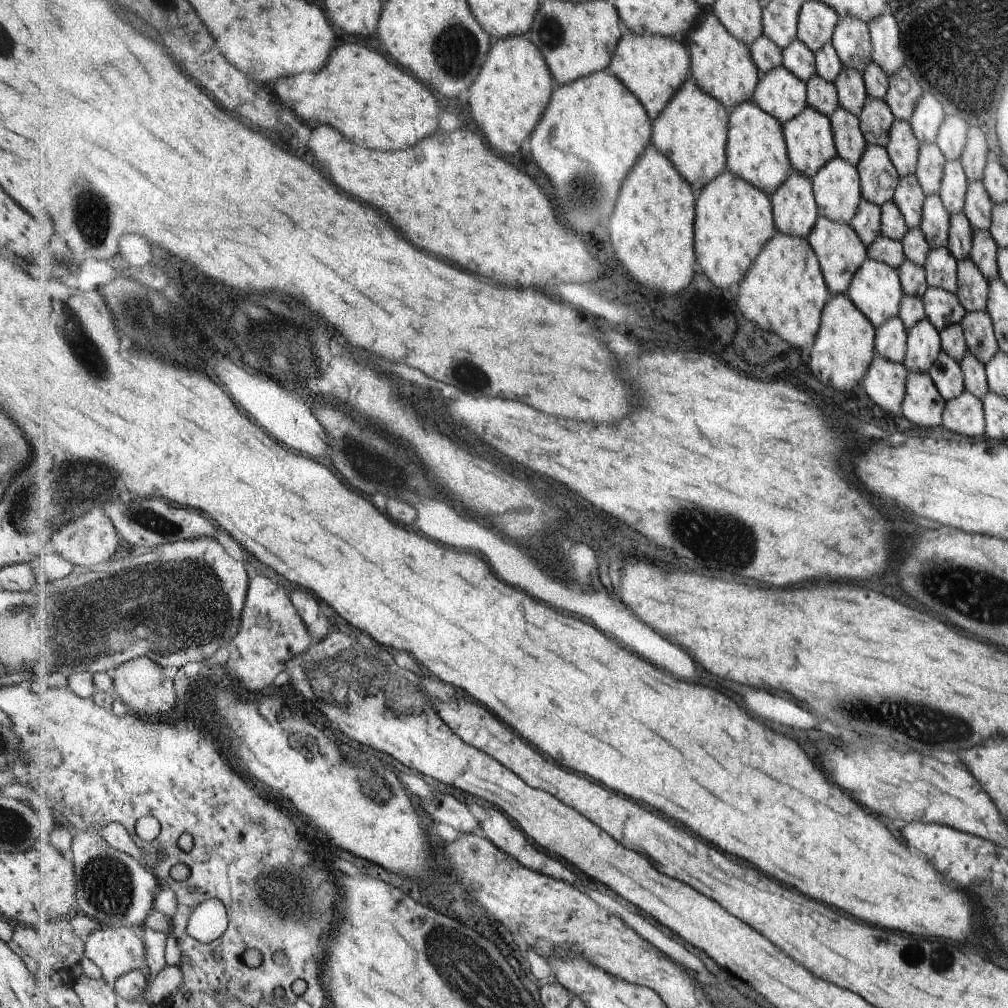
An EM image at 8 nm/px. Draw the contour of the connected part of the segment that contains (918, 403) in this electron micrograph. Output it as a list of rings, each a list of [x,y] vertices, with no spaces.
[[[908,373],[901,414],[917,426],[941,426],[945,400],[928,373]]]

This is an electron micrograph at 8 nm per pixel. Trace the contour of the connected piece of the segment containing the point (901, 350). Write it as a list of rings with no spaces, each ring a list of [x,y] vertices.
[[[895,316],[876,329],[876,354],[886,361],[902,364],[907,354],[907,329]]]

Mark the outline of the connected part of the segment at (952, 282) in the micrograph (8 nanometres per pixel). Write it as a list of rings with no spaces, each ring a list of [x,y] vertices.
[[[930,248],[923,266],[927,286],[955,294],[959,283],[956,261],[947,248]]]

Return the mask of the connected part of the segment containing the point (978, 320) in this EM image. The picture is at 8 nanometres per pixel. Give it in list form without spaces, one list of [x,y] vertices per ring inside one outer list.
[[[986,311],[966,312],[959,324],[963,329],[964,341],[967,345],[967,353],[971,353],[980,363],[987,363],[999,350],[995,331],[992,328],[992,319]]]

